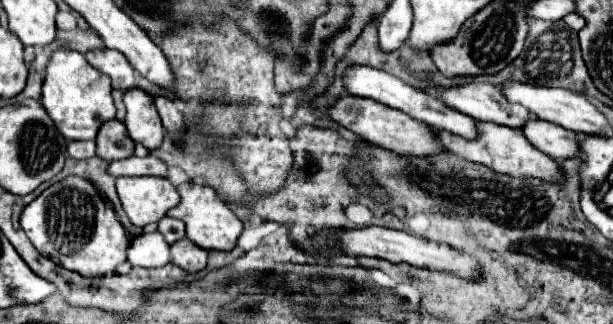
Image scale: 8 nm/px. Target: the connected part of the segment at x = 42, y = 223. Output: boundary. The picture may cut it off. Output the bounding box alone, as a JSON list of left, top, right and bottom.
[20,177,130,277]

